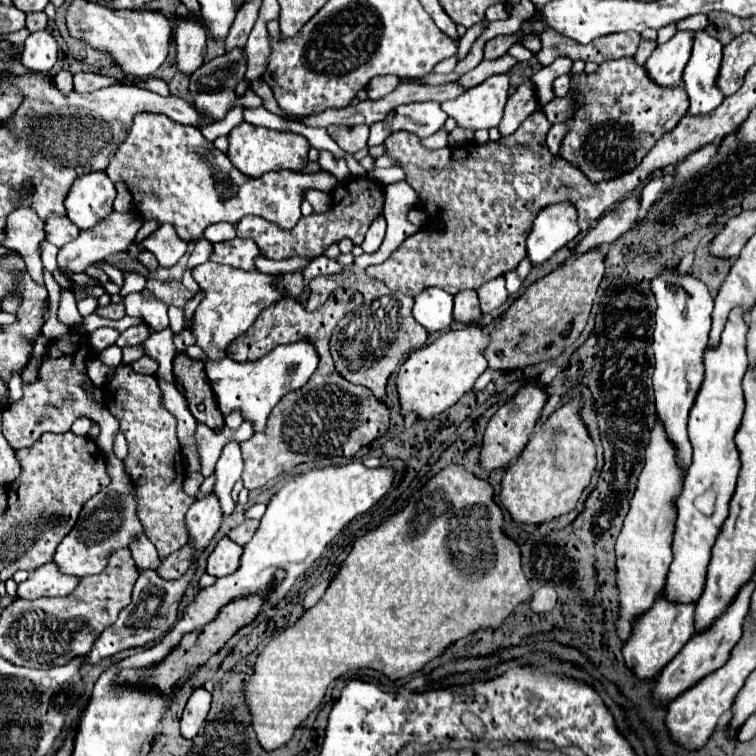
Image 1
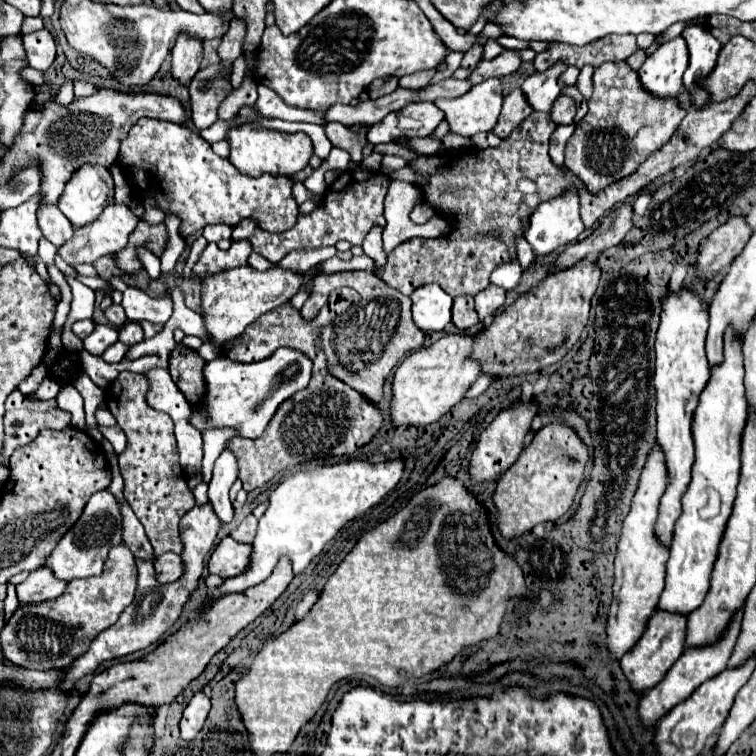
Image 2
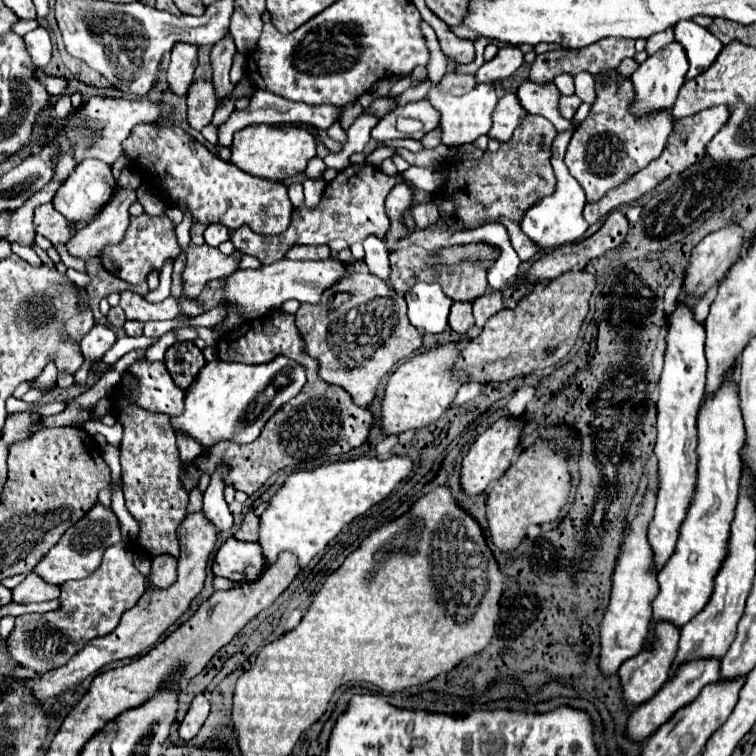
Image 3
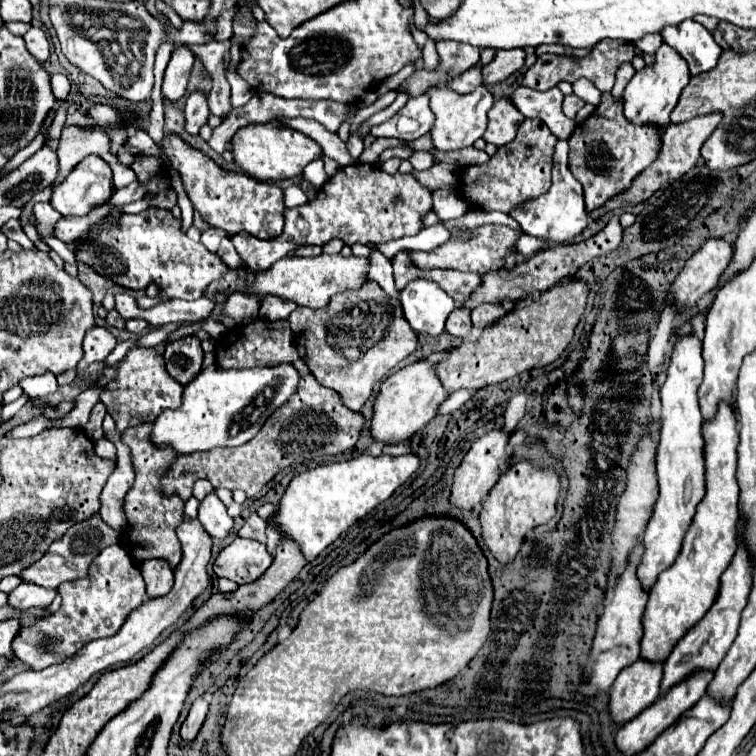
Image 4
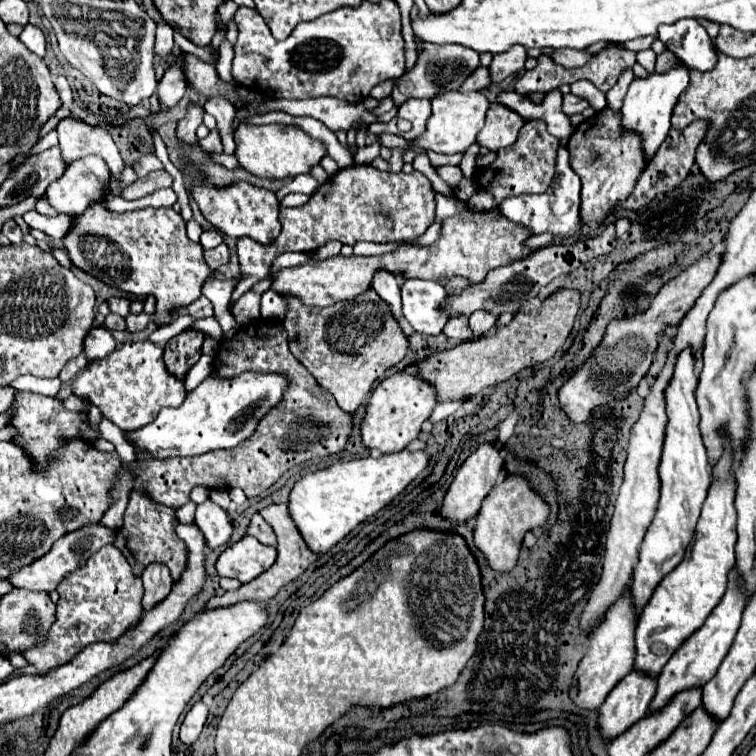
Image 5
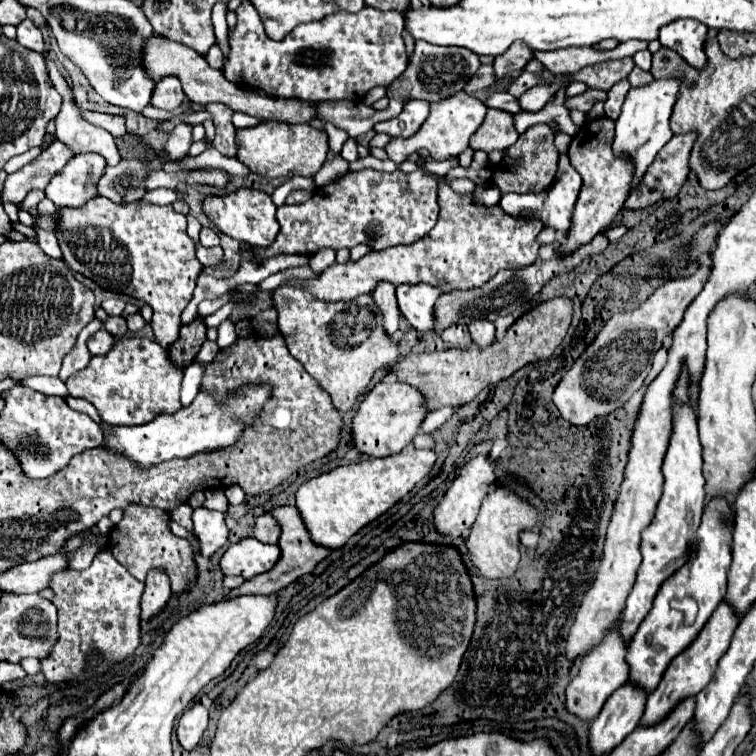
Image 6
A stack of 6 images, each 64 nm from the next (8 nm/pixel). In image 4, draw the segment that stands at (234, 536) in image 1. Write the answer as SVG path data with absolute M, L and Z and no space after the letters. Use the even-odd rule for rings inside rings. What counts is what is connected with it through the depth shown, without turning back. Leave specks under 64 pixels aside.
M256 512L246 520L242 530L238 532L240 538L252 538L258 542L266 542L266 520L262 520Z

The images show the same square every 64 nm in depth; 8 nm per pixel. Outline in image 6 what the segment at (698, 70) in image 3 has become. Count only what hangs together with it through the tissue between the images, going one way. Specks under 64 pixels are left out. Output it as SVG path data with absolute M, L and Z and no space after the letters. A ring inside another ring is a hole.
M676 20L660 28L658 42L674 52L678 52L688 64L702 68L706 66L704 40L706 40L704 24L698 20Z

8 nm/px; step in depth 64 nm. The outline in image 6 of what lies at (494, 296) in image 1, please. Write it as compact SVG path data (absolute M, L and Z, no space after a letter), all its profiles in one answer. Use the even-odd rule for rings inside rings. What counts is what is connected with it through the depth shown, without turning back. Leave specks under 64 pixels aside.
M474 320L470 326L470 336L472 342L476 342L478 348L486 348L488 344L494 342L494 324L488 320Z

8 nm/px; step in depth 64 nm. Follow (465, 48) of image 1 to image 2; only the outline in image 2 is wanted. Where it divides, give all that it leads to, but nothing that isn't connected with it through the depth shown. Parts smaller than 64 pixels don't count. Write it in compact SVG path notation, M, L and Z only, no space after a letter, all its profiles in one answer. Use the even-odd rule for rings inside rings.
M450 52L445 59L445 62L447 63L447 69L436 73L434 78L428 82L428 86L432 86L434 82L439 82L440 80L450 78L452 74L460 67L463 57L464 54L461 52Z

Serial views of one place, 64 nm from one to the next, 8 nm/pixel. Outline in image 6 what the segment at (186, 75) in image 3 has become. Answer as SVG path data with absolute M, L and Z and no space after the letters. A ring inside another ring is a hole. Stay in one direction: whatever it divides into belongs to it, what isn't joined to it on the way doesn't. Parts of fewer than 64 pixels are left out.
M162 78L152 94L150 104L154 108L162 108L162 110L176 110L180 104L184 102L184 92L182 92L182 84L178 78Z

